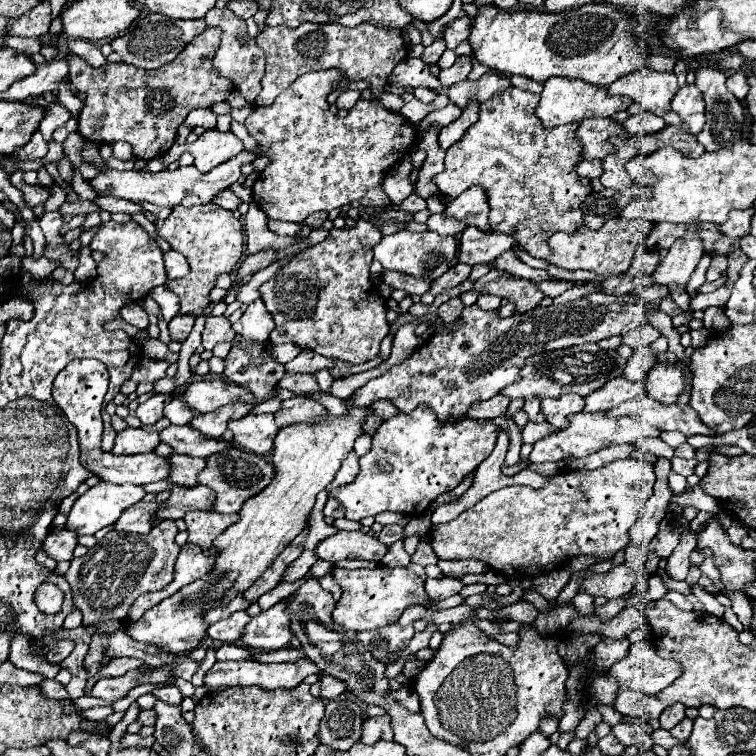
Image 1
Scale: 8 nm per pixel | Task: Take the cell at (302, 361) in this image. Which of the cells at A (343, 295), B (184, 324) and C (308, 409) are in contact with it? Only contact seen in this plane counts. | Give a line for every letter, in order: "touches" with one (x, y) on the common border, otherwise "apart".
A: touches (318, 353)
B: apart
C: apart

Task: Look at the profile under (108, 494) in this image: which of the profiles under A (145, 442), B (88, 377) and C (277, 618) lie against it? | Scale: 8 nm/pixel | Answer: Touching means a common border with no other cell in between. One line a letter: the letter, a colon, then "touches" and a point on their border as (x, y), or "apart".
A: apart
B: touches (121, 483)
C: apart

